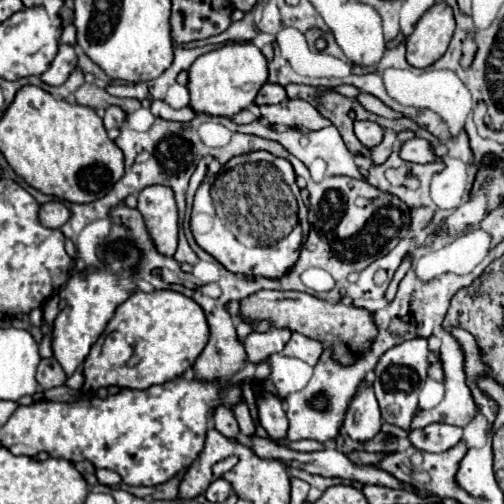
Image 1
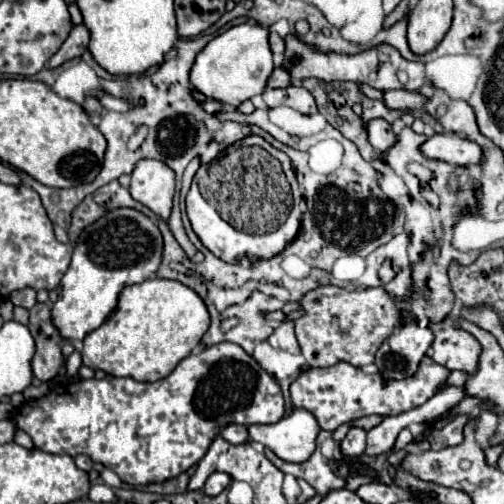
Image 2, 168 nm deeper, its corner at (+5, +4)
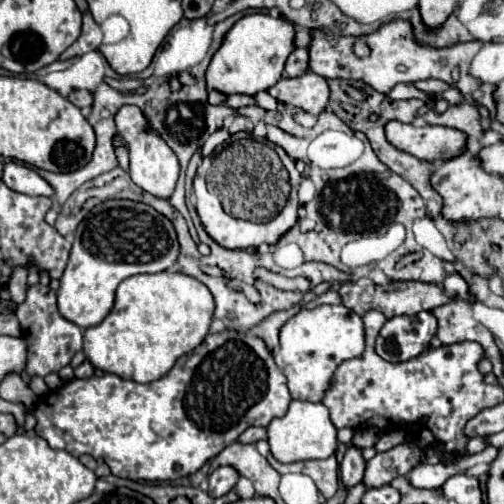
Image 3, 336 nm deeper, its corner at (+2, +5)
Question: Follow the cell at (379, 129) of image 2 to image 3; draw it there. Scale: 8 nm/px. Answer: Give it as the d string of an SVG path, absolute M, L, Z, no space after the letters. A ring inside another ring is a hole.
M388 121L384 133L388 143L392 143L396 149L424 161L450 159L460 153L466 141L466 135L456 129L436 127L436 125L414 127L410 123L400 123L400 121Z

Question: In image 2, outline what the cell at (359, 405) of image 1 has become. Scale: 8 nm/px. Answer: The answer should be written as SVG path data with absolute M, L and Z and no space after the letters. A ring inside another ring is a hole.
M351 428L347 432L347 436L343 438L343 442L341 442L341 454L343 454L343 458L347 458L347 460L361 458L361 454L365 452L365 438L367 438L365 430Z

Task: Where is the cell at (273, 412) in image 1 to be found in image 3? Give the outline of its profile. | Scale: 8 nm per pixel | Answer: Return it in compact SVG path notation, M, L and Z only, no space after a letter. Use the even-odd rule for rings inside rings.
M224 329L216 335L208 335L190 355L180 357L170 373L158 381L140 385L114 373L72 379L42 395L32 413L36 417L36 435L46 439L50 447L64 449L74 457L82 453L94 459L100 457L110 467L112 475L152 483L196 473L208 459L218 455L222 447L234 443L248 425L266 427L272 419L286 415L290 401L286 375L282 375L262 339L250 333Z

